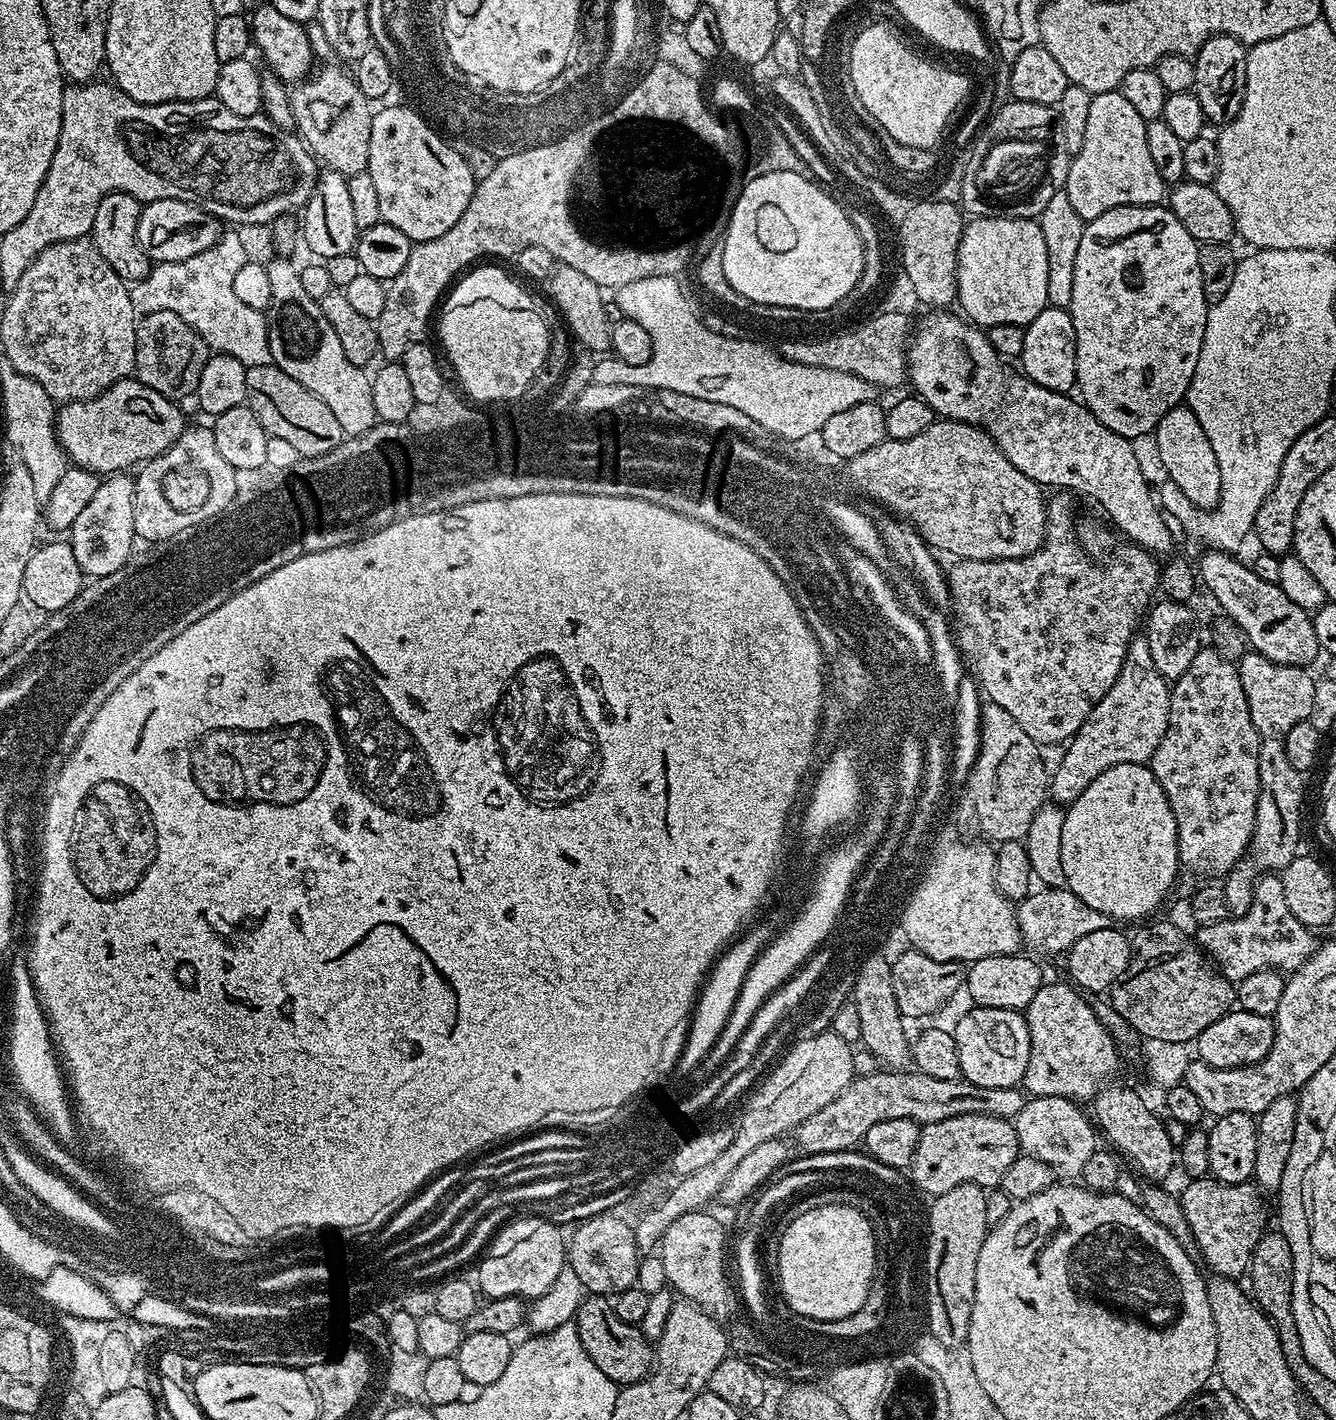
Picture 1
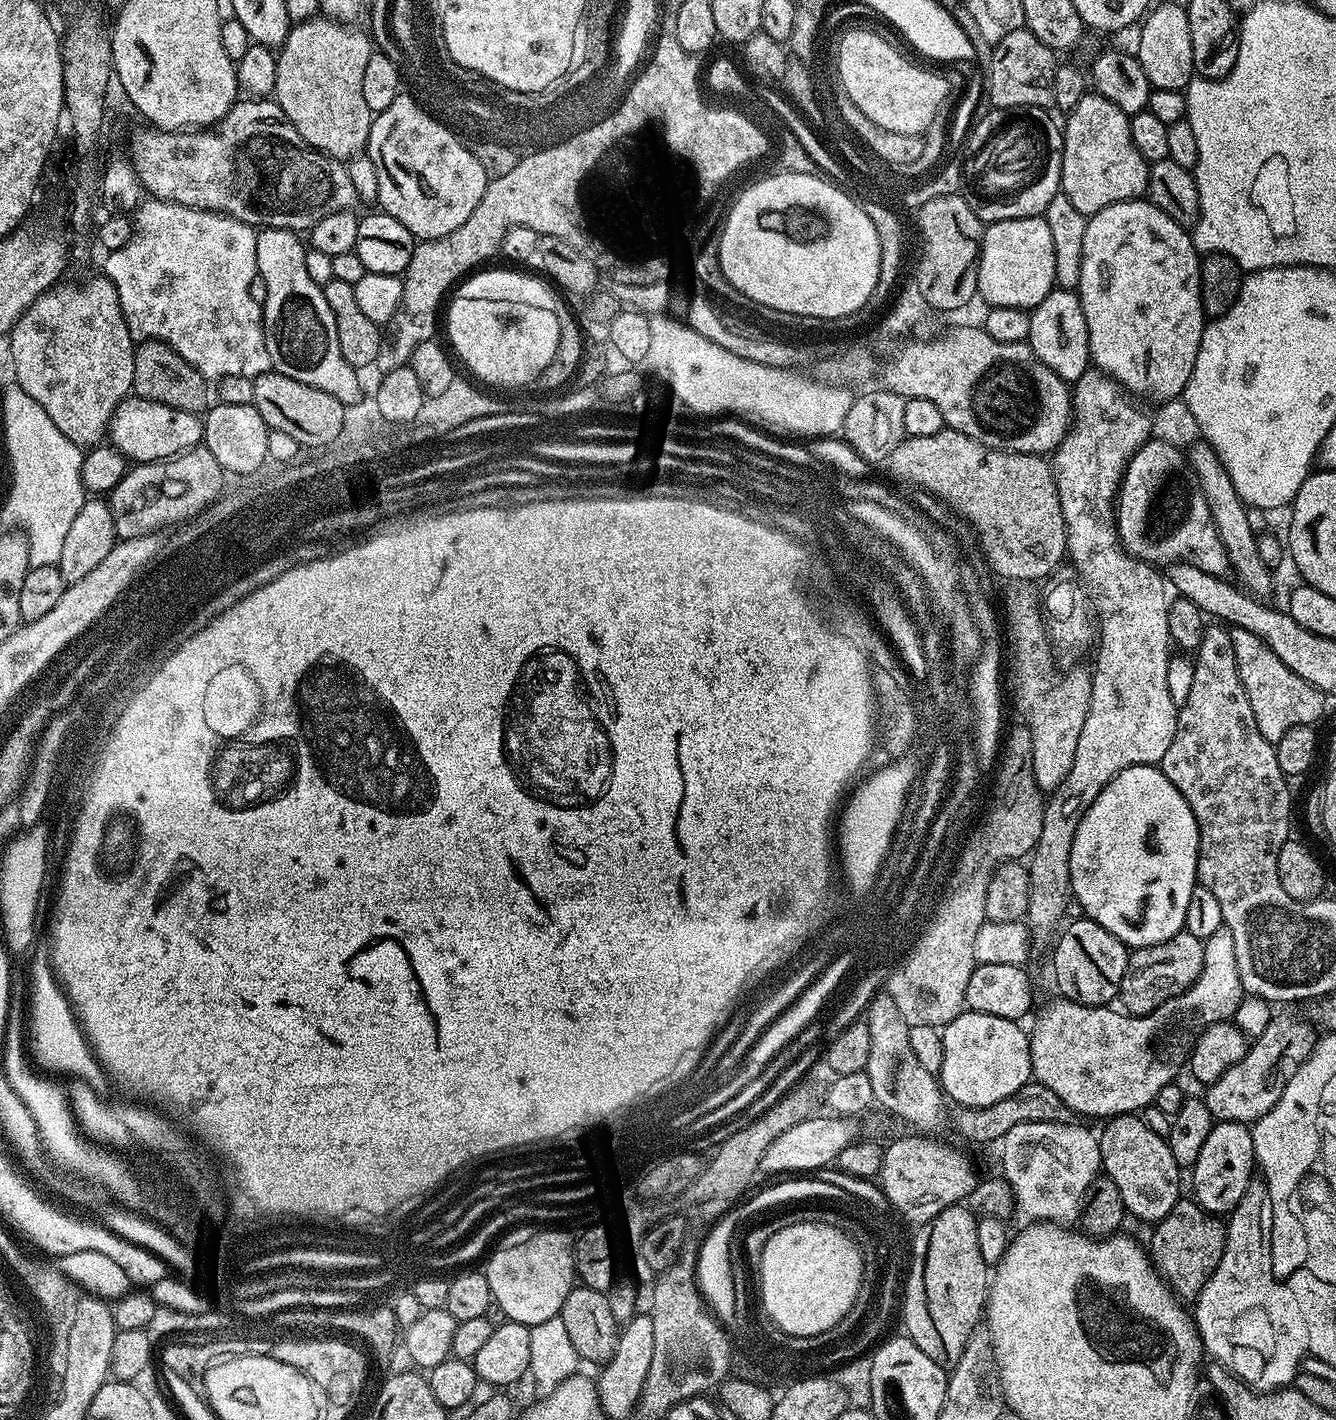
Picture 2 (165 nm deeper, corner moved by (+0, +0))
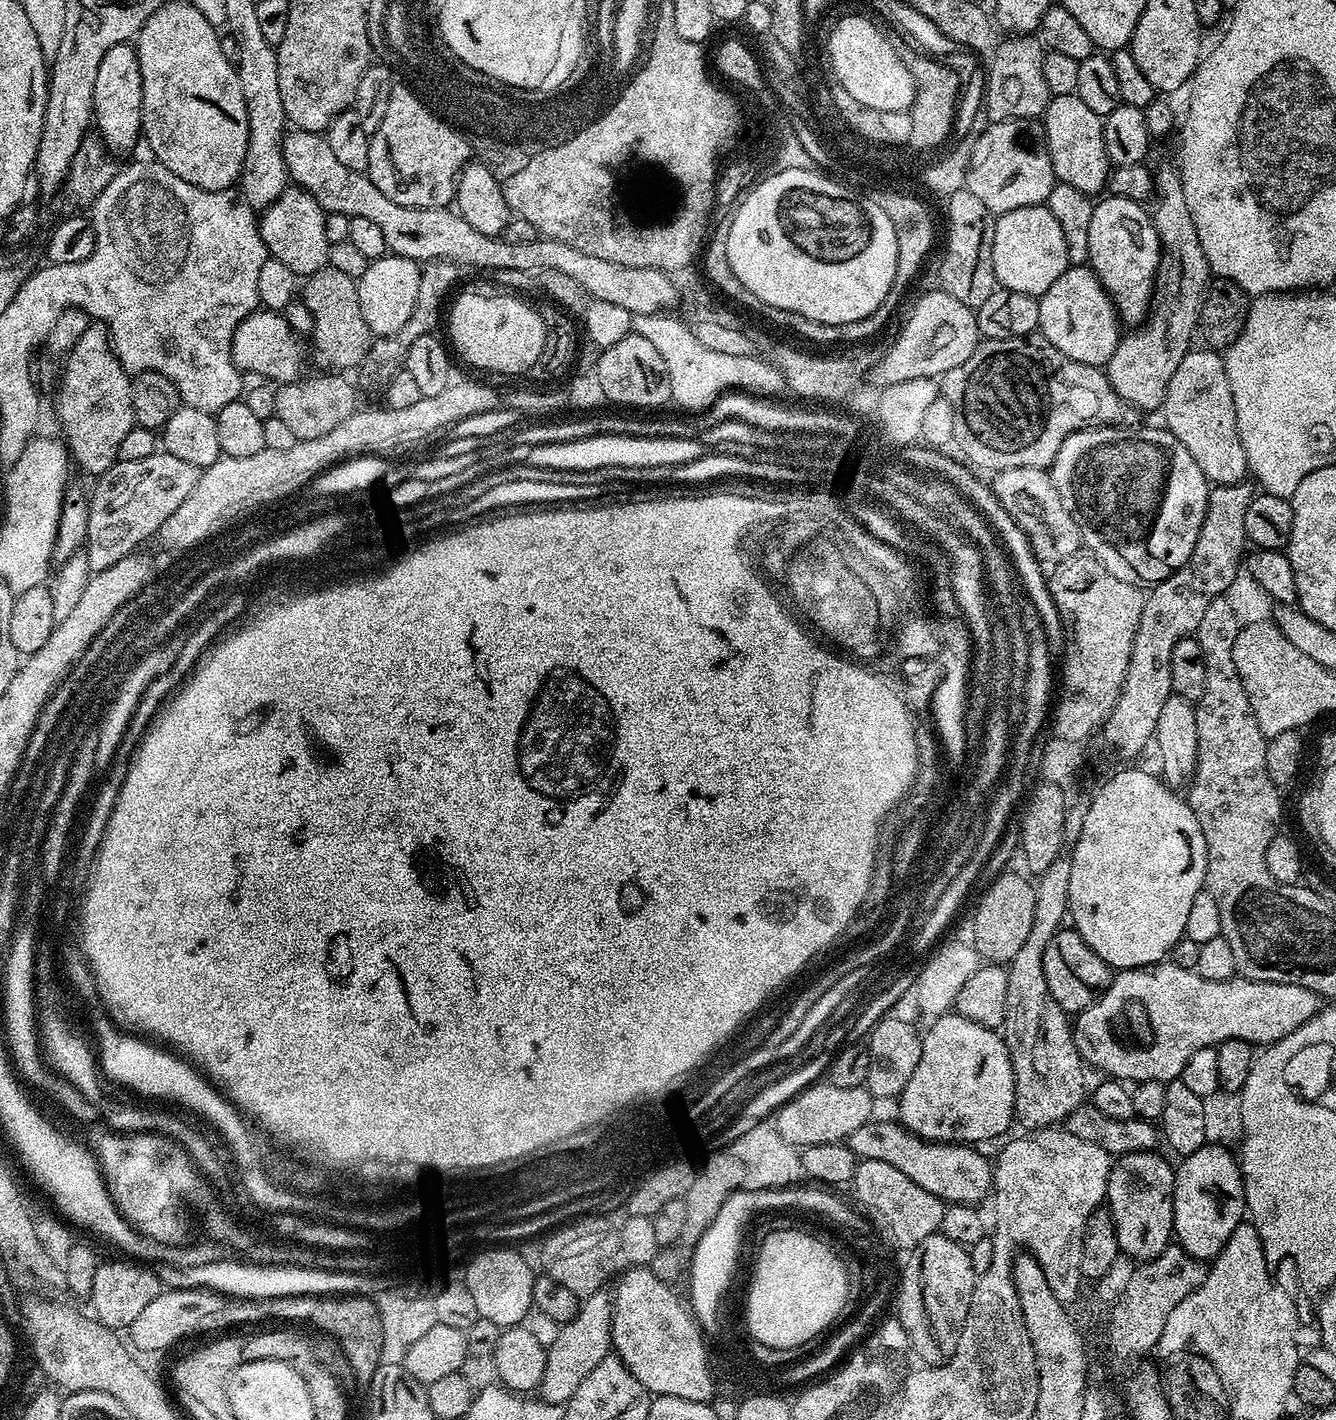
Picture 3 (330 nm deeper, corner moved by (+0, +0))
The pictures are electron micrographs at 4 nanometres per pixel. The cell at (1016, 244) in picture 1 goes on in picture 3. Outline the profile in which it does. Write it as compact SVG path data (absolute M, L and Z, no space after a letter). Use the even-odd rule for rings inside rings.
M1039 204L1010 210L1005 216L995 217L992 228L992 261L999 287L1018 290L1037 298L1043 296L1048 287L1070 266L1066 254L1066 238L1062 238L1062 230L1058 227L1054 214L1050 214L1047 206Z

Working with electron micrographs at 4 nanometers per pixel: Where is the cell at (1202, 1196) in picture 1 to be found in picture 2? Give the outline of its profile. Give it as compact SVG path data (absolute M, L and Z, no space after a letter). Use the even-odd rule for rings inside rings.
M1181 1198L1174 1210L1170 1210L1170 1214L1166 1214L1166 1218L1159 1220L1151 1229L1153 1232L1150 1259L1165 1284L1177 1297L1195 1298L1200 1293L1222 1258L1226 1242L1225 1227L1223 1219L1206 1214L1195 1199Z

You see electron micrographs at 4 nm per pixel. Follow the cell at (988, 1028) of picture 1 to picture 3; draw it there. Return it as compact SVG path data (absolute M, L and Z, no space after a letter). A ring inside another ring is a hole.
M945 1014L930 1025L922 1039L922 1058L910 1082L898 1094L899 1123L921 1139L933 1142L992 1140L1013 1126L1015 1074L999 1031Z

